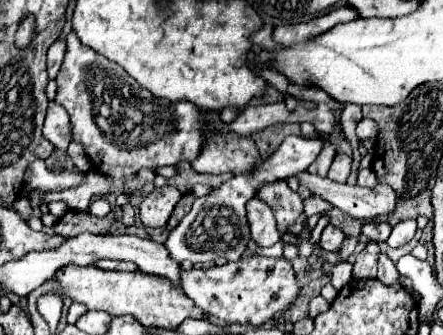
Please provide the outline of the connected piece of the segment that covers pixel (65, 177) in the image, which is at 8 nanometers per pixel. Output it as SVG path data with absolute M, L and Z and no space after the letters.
M36 159L25 171L25 185L27 189L35 191L63 191L69 187L77 187L87 179L87 173L81 171L47 171L45 161Z

